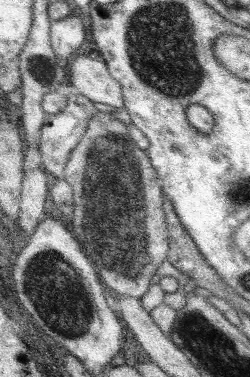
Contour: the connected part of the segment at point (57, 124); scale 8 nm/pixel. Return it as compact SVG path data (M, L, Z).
M70 93L67 95L66 106L61 112L56 115L48 115L45 118L38 146L40 152L42 152L41 167L50 175L52 180L63 178L63 172L70 153L74 150L77 142L80 142L86 127L88 127L88 121L98 112L99 110L96 109L91 100L81 94Z

